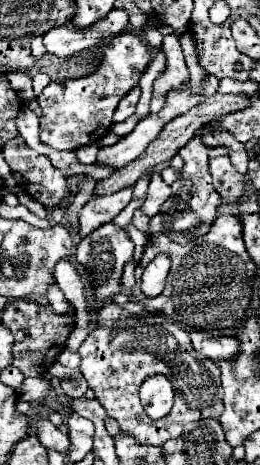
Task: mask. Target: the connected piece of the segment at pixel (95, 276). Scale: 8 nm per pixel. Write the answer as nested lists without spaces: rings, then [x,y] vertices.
[[[112,223],[102,225],[100,229],[92,231],[88,237],[84,237],[78,243],[76,261],[82,267],[84,281],[88,281],[90,289],[92,289],[92,297],[94,297],[92,299],[92,315],[96,315],[96,309],[100,309],[100,305],[104,305],[104,301],[112,301],[114,295],[120,293],[122,271],[124,271],[124,265],[132,259],[132,251],[134,251],[134,243],[126,235],[126,231]]]

